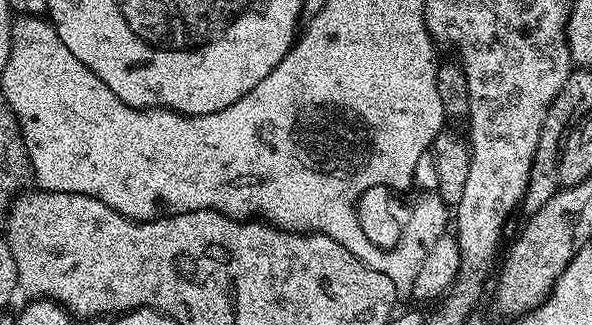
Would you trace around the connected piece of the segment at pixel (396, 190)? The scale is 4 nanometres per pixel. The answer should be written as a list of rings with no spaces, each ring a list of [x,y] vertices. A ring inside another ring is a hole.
[[[407,178],[405,185],[384,184],[384,181],[379,184],[371,184],[367,188],[361,189],[361,192],[357,193],[357,196],[353,197],[353,219],[357,221],[357,229],[360,230],[367,241],[368,251],[377,256],[381,256],[390,264],[382,269],[391,280],[392,284],[396,286],[396,292],[398,299],[405,300],[412,295],[414,288],[415,275],[419,272],[420,267],[423,264],[423,260],[427,256],[427,252],[431,250],[431,246],[438,241],[438,239],[446,233],[448,222],[451,222],[451,212],[449,206],[442,199],[436,191],[426,191],[421,200],[413,202],[411,200],[411,192],[415,185],[414,178]],[[375,188],[381,188],[381,190],[387,190],[393,198],[393,206],[395,206],[395,222],[397,222],[397,238],[391,242],[391,244],[379,244],[375,240],[371,240],[361,224],[361,200],[365,198],[365,194],[369,194],[371,190]]]

